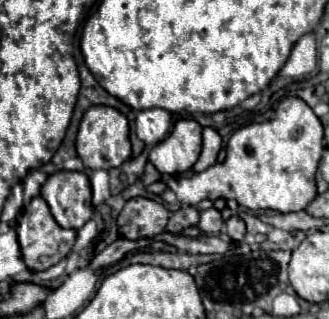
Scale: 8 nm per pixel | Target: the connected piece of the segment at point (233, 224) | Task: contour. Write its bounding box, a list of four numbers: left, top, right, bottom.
[225,215,245,241]

